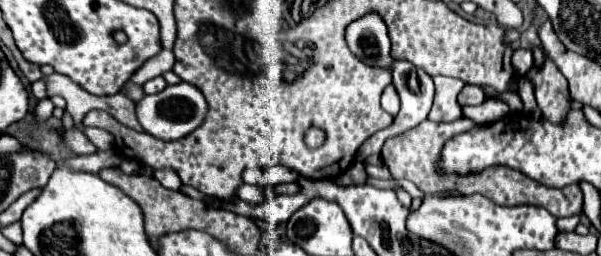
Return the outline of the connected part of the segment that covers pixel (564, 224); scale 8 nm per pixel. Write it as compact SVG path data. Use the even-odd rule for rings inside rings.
M576 214L571 217L557 219L557 227L560 232L573 232L579 223L581 214Z

